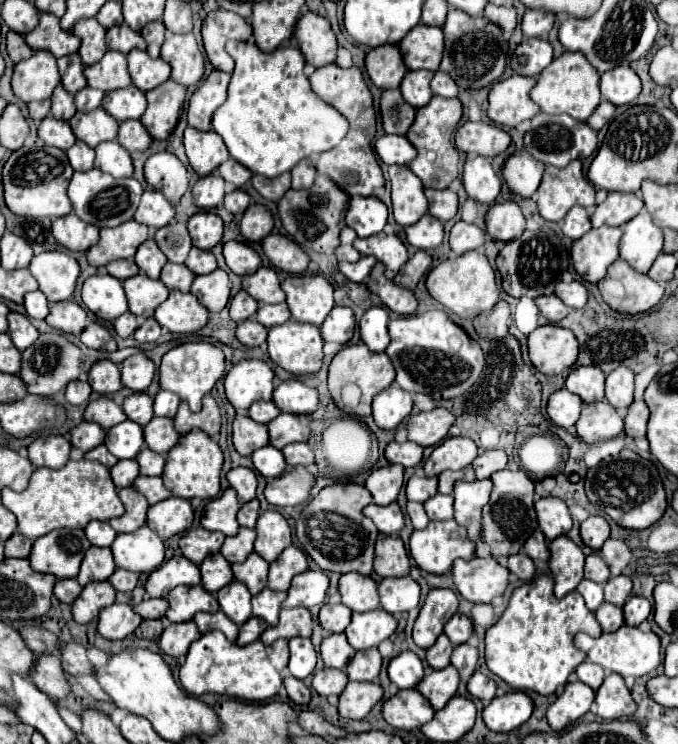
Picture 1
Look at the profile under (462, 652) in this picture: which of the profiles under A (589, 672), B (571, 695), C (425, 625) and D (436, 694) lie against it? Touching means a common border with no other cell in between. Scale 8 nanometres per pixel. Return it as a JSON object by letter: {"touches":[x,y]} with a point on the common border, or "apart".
{"A":"apart","B":"apart","C":"apart","D":{"touches":[456,671]}}

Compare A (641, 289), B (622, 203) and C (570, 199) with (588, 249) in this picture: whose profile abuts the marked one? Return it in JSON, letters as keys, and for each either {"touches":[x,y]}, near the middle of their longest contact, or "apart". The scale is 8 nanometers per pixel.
{"A":{"touches":[607,269]},"B":{"touches":[607,225]},"C":"apart"}

